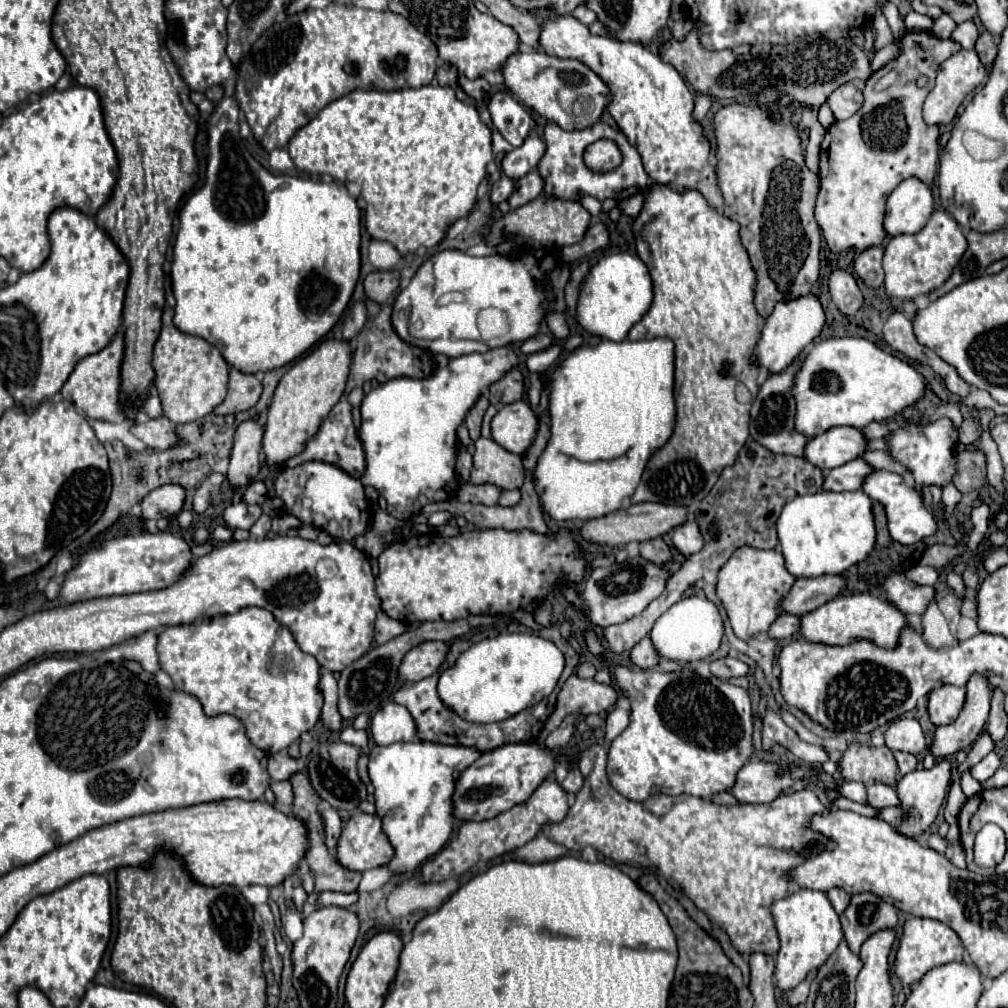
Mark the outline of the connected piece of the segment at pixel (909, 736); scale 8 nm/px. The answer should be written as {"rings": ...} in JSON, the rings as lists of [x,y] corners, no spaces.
{"rings":[[[896,719],[886,731],[886,747],[920,755],[926,749],[926,737],[916,719]]]}

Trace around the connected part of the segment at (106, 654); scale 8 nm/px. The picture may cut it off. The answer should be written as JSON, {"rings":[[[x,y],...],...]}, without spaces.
{"rings":[[[146,631],[138,637],[132,637],[120,645],[114,645],[106,651],[102,651],[102,659],[106,661],[122,661],[122,659],[136,659],[146,671],[156,675],[158,685],[164,691],[174,691],[174,683],[166,671],[160,669],[158,665],[158,631]]]}

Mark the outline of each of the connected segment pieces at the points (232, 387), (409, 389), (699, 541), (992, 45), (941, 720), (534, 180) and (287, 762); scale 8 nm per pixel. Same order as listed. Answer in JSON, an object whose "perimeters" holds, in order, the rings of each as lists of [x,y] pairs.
{"perimeters":[[[[230,369],[230,381],[228,381],[228,395],[226,399],[214,409],[216,415],[230,415],[240,413],[256,405],[258,397],[262,393],[262,383],[254,375],[240,373],[238,369]]],[[[512,347],[470,353],[450,359],[444,369],[428,379],[398,377],[378,385],[362,399],[360,439],[366,453],[366,471],[360,481],[384,495],[390,515],[408,519],[426,503],[446,501],[456,492],[456,431],[478,397],[488,393],[490,385],[516,365],[518,355]]],[[[692,519],[688,523],[676,527],[672,531],[672,539],[674,539],[676,549],[684,555],[692,555],[692,553],[696,553],[704,547],[704,537],[702,537],[698,525]]],[[[984,31],[976,41],[976,53],[980,55],[980,61],[984,63],[984,67],[990,71],[998,55],[998,41],[988,31]]],[[[954,685],[936,687],[928,699],[930,721],[936,727],[954,723],[962,711],[964,699],[966,699],[966,687],[954,687]]],[[[530,171],[526,177],[522,177],[522,179],[516,181],[516,189],[514,189],[512,197],[508,199],[508,203],[510,203],[512,209],[522,207],[524,203],[536,199],[542,193],[542,189],[544,189],[542,175],[538,171]]],[[[280,751],[280,753],[274,753],[268,757],[268,773],[270,773],[272,781],[290,779],[290,775],[300,771],[302,767],[304,767],[304,763],[288,757],[286,751]]]]}

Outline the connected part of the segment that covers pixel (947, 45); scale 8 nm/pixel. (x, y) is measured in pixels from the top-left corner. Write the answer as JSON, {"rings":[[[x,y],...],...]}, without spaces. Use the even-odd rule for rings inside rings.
{"rings":[[[906,31],[900,37],[900,53],[890,61],[890,65],[874,71],[866,85],[864,85],[864,103],[860,107],[860,111],[856,115],[852,115],[846,121],[834,121],[830,125],[830,129],[826,131],[826,137],[822,141],[822,159],[820,159],[820,193],[818,193],[818,201],[816,201],[816,221],[824,233],[824,239],[828,243],[828,247],[836,253],[844,251],[844,249],[868,249],[868,247],[876,247],[882,245],[886,239],[886,229],[884,229],[884,205],[886,205],[886,197],[890,195],[890,191],[906,177],[918,177],[924,183],[932,183],[932,179],[936,177],[936,169],[938,169],[938,137],[940,131],[936,127],[928,127],[922,119],[922,103],[926,99],[926,95],[932,91],[935,85],[937,71],[940,63],[944,59],[948,59],[950,55],[958,53],[962,47],[952,41],[952,39],[940,39],[936,35],[932,35],[930,31]],[[890,69],[900,69],[900,83],[892,85],[886,91],[874,91],[874,83],[886,75]],[[918,75],[926,75],[928,77],[928,85],[926,87],[916,87],[916,77]]]}

